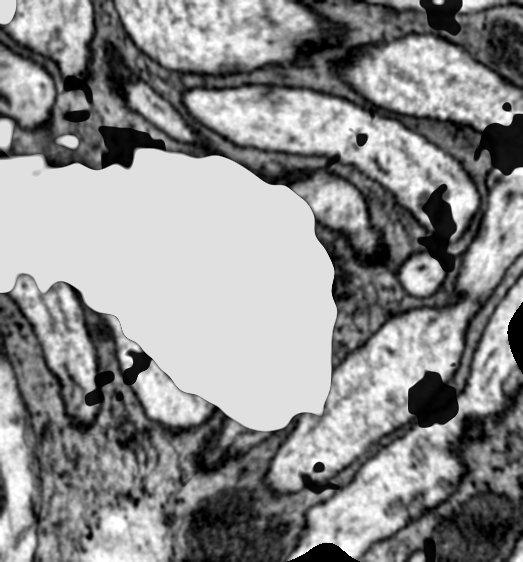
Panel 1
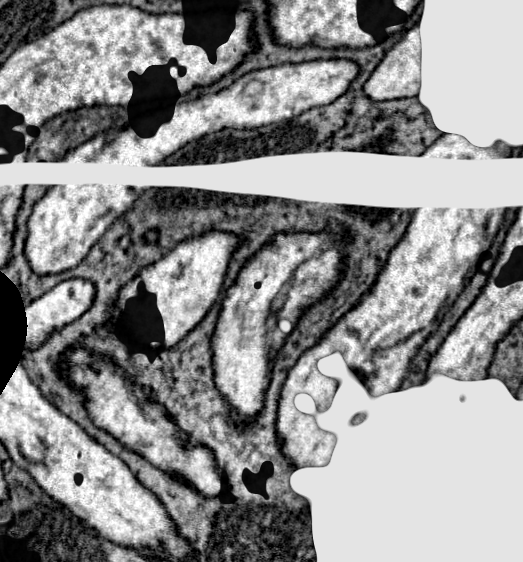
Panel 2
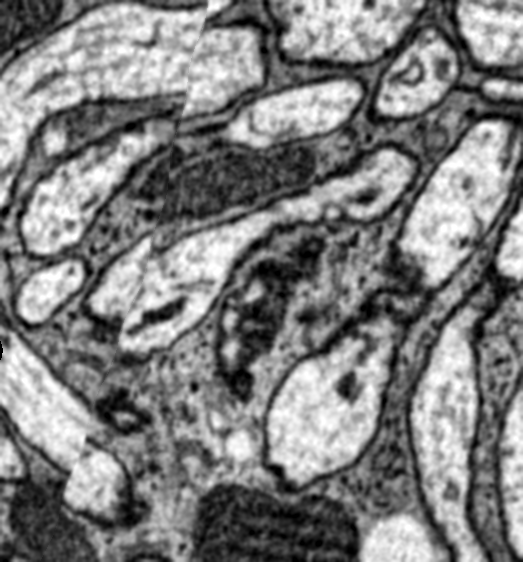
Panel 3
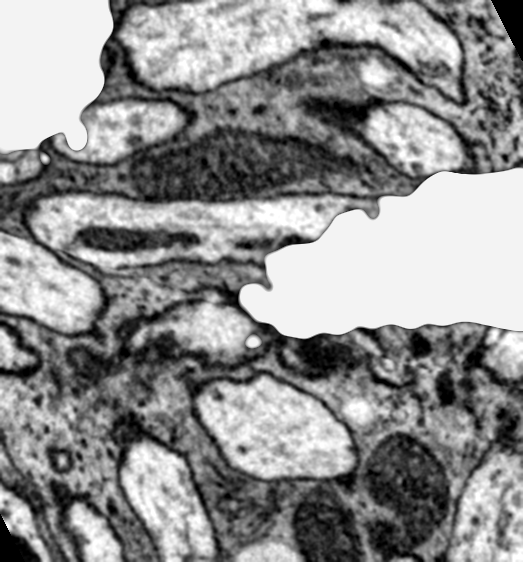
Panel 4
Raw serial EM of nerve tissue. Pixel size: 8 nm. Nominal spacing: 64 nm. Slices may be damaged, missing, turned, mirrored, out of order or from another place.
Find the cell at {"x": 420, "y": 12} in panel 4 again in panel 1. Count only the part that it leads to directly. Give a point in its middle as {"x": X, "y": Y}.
{"x": 422, "y": 78}

